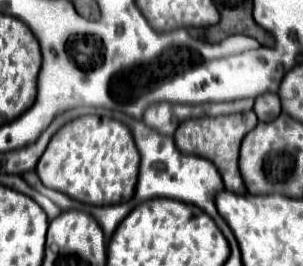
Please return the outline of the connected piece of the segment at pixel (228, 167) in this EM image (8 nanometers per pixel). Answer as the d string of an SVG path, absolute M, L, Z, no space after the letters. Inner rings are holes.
M244 111L244 113L234 113L234 115L224 115L218 119L188 119L184 121L176 133L174 133L174 141L176 147L180 147L180 151L190 153L190 155L200 155L204 159L212 159L212 163L216 163L224 187L232 193L246 193L240 169L238 169L238 153L240 153L240 143L244 139L244 135L248 131L252 131L256 127L258 119L254 111Z

